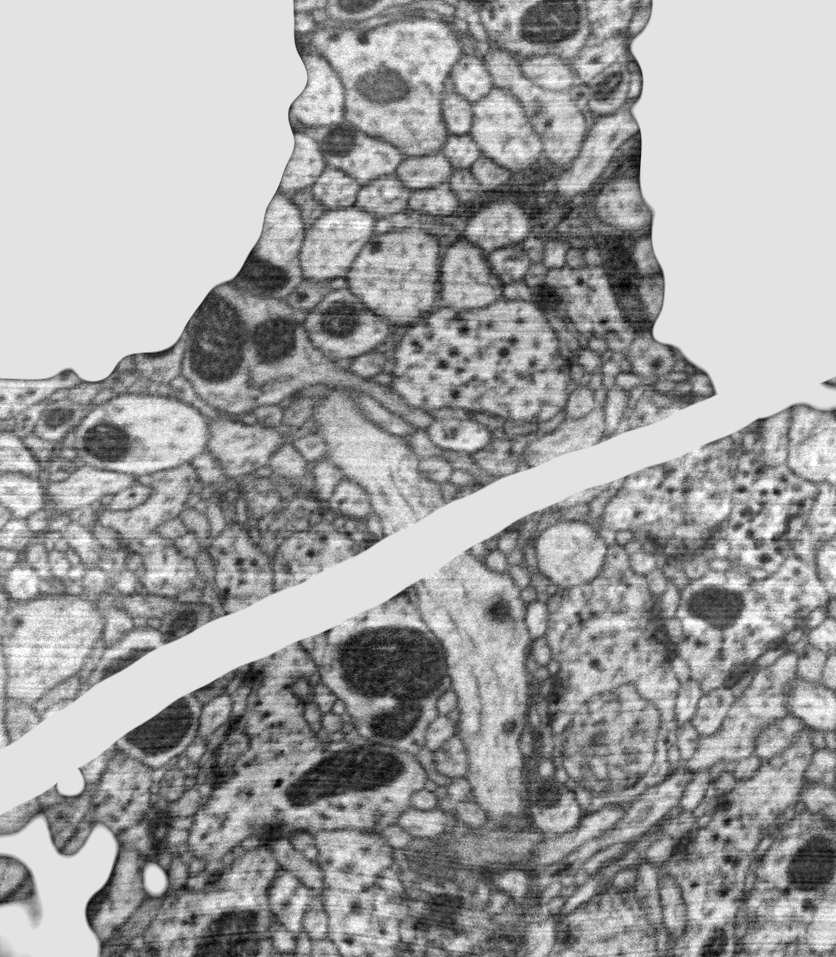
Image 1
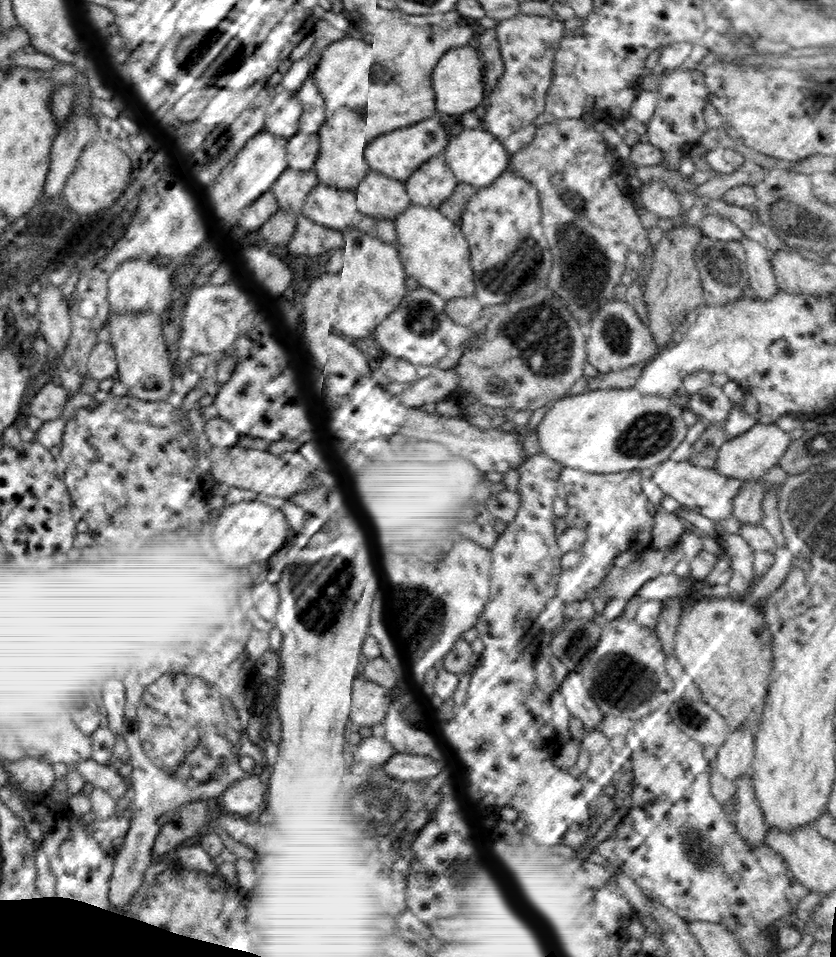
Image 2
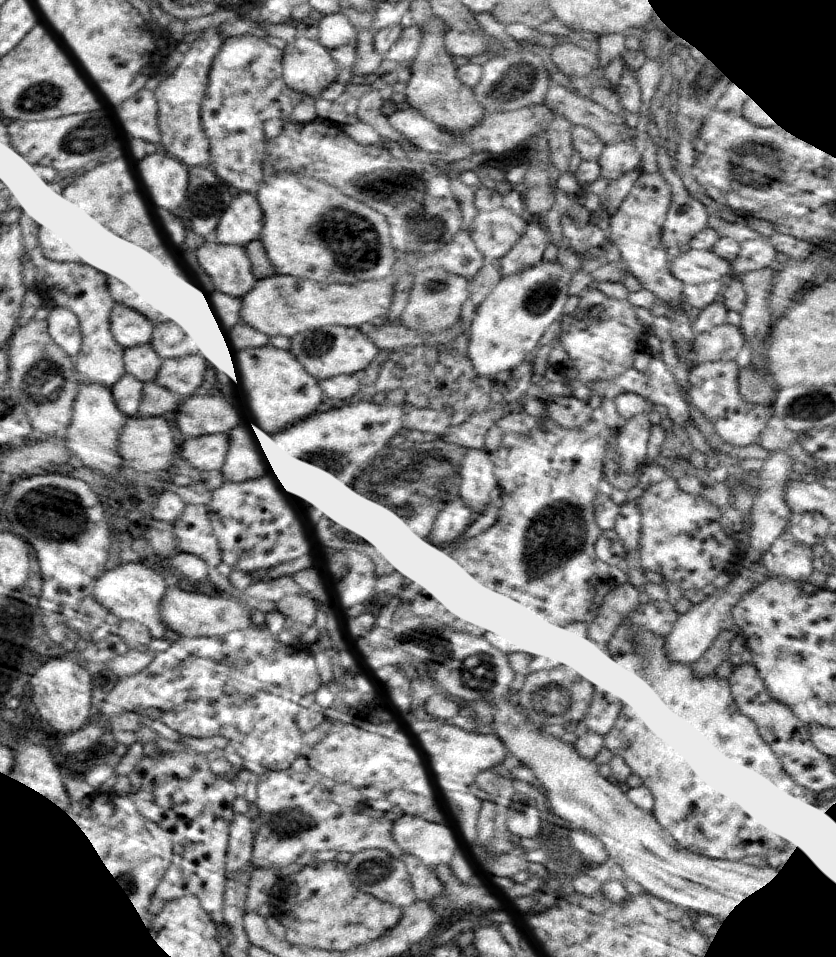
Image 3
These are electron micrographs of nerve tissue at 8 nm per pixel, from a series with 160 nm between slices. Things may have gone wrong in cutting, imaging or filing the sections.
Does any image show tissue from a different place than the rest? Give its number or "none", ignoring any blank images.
none

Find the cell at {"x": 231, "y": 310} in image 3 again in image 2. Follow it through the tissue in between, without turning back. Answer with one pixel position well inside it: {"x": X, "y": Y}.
{"x": 375, "y": 195}

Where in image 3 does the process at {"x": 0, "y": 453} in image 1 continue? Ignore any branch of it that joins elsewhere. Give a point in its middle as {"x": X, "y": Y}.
{"x": 636, "y": 227}

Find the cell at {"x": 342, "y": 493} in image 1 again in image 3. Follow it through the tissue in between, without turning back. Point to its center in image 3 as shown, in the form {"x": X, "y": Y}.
{"x": 452, "y": 522}

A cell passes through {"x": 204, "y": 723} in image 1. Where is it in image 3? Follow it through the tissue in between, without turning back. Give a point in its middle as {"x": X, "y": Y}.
{"x": 802, "y": 497}

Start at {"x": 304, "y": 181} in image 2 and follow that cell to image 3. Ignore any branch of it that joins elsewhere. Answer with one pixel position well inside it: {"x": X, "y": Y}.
{"x": 142, "y": 360}

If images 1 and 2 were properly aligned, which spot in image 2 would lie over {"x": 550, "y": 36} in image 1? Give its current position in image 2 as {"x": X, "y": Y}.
{"x": 212, "y": 64}

